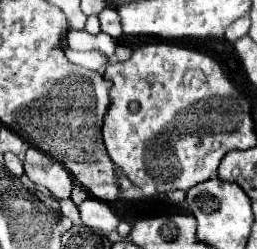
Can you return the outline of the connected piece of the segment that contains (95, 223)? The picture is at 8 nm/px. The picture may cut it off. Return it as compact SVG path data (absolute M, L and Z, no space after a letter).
M95 197L85 199L79 205L79 213L81 213L83 225L87 225L91 229L97 229L97 231L103 231L103 233L111 233L119 225L119 219L111 211L111 207L105 201L95 199Z

